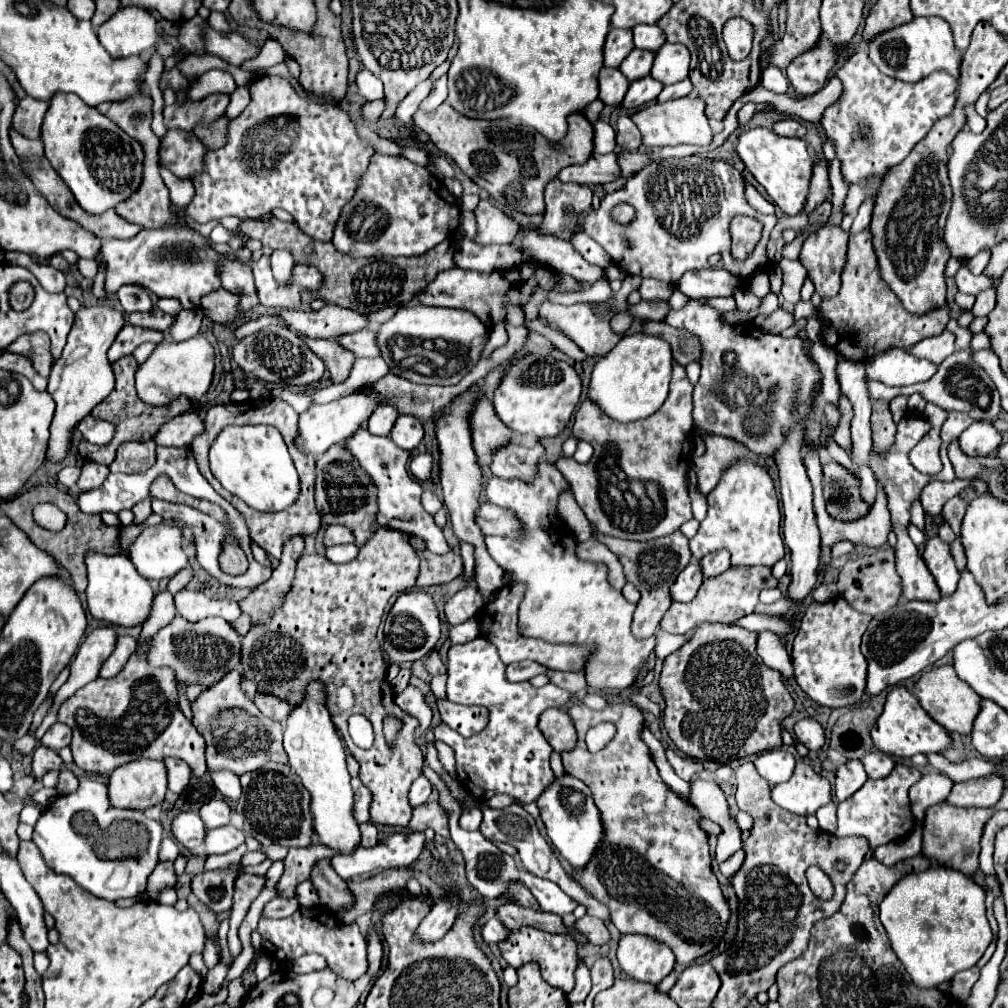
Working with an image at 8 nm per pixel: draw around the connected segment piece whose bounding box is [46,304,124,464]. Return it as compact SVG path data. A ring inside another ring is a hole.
M98 304L92 308L80 308L76 312L74 326L68 334L68 342L64 346L62 356L52 364L48 376L48 394L56 402L56 416L52 422L52 436L48 440L46 460L52 464L62 464L72 448L72 434L78 426L78 420L90 414L90 410L100 404L114 388L114 374L112 366L106 358L110 344L114 342L116 334L124 326L122 312L114 310L108 304Z

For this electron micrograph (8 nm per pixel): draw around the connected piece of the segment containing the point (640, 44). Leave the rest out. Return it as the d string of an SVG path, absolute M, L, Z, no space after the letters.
M638 24L634 26L634 46L640 48L640 50L650 50L650 52L656 52L664 42L664 32L654 24Z

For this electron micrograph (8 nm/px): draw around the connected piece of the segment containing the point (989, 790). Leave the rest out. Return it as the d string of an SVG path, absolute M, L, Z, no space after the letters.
M988 774L982 778L954 784L946 802L954 806L964 806L964 808L970 808L970 806L988 808L1000 800L1002 792L1004 792L1004 780L996 774Z

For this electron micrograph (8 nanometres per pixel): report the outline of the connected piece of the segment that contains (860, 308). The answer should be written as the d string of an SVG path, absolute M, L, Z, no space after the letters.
M866 228L858 234L850 234L848 260L842 272L840 292L832 298L822 298L822 304L816 310L816 318L822 322L822 342L828 348L846 360L868 362L880 352L888 352L890 348L910 350L916 342L942 334L950 320L950 306L946 304L932 308L922 316L906 312L898 296L880 276L872 234Z

